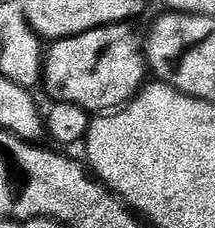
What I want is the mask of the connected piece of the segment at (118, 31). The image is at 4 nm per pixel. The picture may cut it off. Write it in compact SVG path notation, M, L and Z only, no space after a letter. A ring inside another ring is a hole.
M128 24L100 26L90 32L55 39L43 55L42 89L49 94L49 99L52 102L69 102L89 112L116 112L128 105L146 82L146 54L141 39L139 42L132 35L132 28Z

